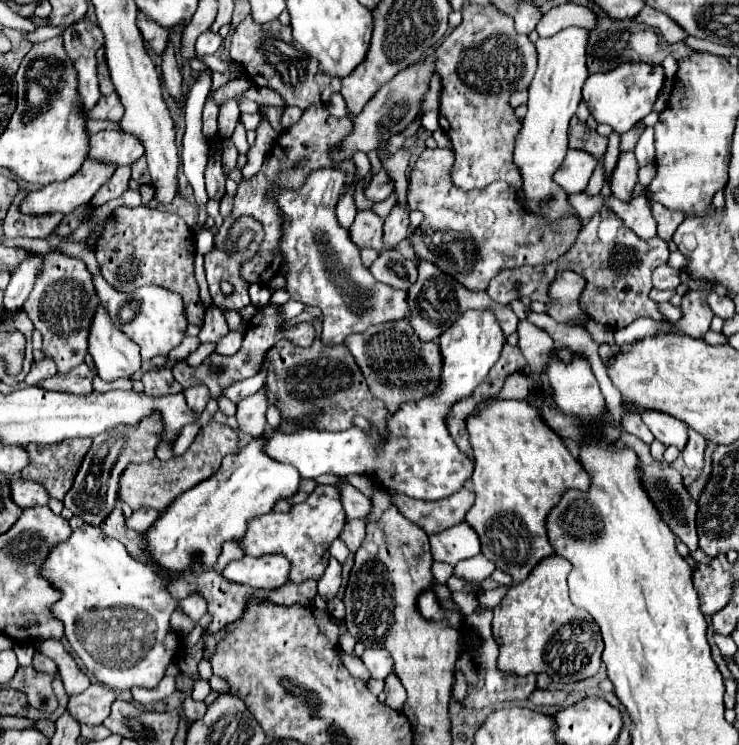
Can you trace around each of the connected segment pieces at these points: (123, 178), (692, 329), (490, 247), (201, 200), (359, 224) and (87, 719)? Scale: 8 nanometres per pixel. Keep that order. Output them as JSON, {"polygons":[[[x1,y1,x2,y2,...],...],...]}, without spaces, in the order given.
{"polygons":[[[128,166,116,168,116,172,112,174,112,178,108,182,104,182,104,186,100,186,100,190,94,194,92,206,102,206,108,200,120,198,126,192,128,180,130,180,130,168]],[[710,288,706,292,696,292,696,290,688,290,684,294,682,300,682,310,684,310,684,318,676,324,678,332,684,332,688,336,694,338,702,338,704,332,710,328,710,320,712,320,712,310,706,304,706,296,708,296]],[[424,150,409,176,408,206,424,211,422,224,408,236,416,258,436,264,468,290,484,292,488,282,502,270,558,260,576,242,580,232,580,222,576,218,564,218,556,222,556,226,546,224,540,216,528,214,520,206,516,190,506,182,494,182,488,188,464,192,452,184,452,162,452,150]],[[200,72,200,82,192,88,186,100,186,134,184,134,184,150,182,150,182,170,188,182,194,188,196,202,200,206,198,224,206,222,204,204,208,202,208,194,204,188,204,168,208,162,208,142,202,136,202,106,212,86,212,72]],[[358,210,354,224,350,226,350,238,358,248,374,248,382,252,386,246,382,242,384,220,372,210]],[[92,682,82,694,70,696,68,712,80,724,102,724,108,718,110,706,116,698,118,696,114,690,104,684]]]}

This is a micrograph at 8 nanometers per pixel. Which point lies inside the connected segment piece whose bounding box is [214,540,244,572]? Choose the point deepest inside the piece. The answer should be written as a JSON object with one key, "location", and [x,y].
{"location":[232,550]}

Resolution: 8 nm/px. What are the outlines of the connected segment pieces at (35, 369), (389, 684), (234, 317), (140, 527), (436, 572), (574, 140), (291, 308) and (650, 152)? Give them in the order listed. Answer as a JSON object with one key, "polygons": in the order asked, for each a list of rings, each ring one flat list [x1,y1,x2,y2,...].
{"polygons":[[[44,358,40,362,34,362,34,366,28,372,24,382,40,382,40,380,46,380,46,378,56,376,56,374,58,374,58,370,56,370,56,364,52,362,52,358]],[[396,674,386,678,384,694,386,694,386,706,392,706,392,710,400,710,402,712,402,706,406,702,406,690,404,690,400,678,396,678]],[[224,310,224,314,226,314,226,320,228,320,230,330,234,330,234,332,242,332,242,334,244,334,244,328,246,328,246,326,244,326,240,314,238,314,236,310]],[[146,508,146,510,134,510,130,518,126,518,126,524,136,530,138,534,144,534,156,520,158,520,160,512,158,510,152,510,152,508]],[[434,562,432,565,432,574,436,578,436,580,445,585,448,578,449,578,449,571,454,570,454,566,441,563,441,562]],[[578,118,572,120,570,126,570,148,580,148,584,152,590,152,594,158,600,158,606,152,608,138,596,134,594,130,588,130,584,124,580,124]],[[290,299,287,303,282,305,280,316,286,321,298,316,304,310,305,305,296,300]],[[646,128,634,148,634,154,638,158,638,166,646,166,654,162,654,128]]]}

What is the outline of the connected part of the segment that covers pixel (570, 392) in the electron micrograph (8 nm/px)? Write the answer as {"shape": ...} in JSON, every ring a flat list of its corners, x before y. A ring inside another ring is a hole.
{"shape":[[576,356,570,364,562,364,560,360,552,360,548,364,548,368,546,368,546,376,548,376,548,386,552,388,554,402,566,414,578,416,582,420,596,420,596,418,604,416,606,402,604,402,604,396,602,396,602,392,598,388,598,382,596,382,596,378,592,374,592,368,590,368,586,358]]}

